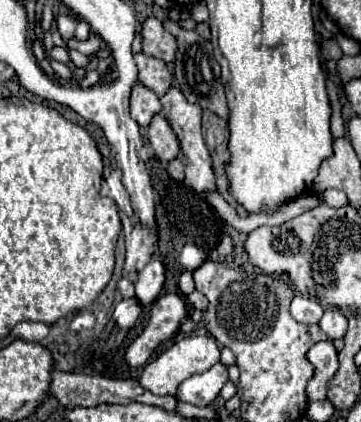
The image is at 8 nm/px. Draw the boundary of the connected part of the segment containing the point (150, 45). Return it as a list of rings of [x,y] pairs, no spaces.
[[[148,17],[142,23],[142,53],[162,59],[166,63],[174,61],[176,53],[176,37],[168,33],[156,17]]]

